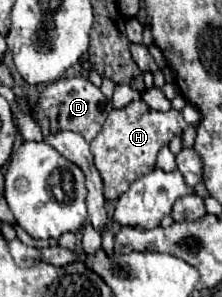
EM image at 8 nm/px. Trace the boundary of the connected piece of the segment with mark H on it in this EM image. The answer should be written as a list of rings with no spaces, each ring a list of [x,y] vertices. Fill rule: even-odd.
[[[143,99],[131,101],[127,107],[113,109],[103,123],[103,129],[89,141],[91,153],[95,157],[95,167],[103,179],[105,199],[119,199],[131,185],[131,177],[143,177],[147,173],[147,161],[155,161],[161,147],[169,145],[175,135],[183,133],[185,119],[179,111],[171,109],[167,113],[153,111]]]

